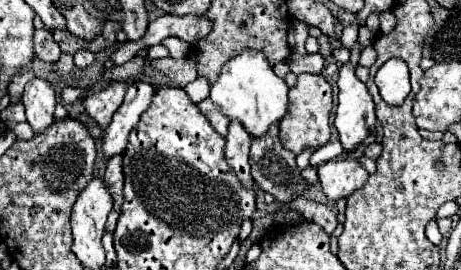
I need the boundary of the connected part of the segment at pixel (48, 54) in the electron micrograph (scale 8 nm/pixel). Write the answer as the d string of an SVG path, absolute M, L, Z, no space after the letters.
M46 29L34 31L34 55L46 63L56 63L60 57L60 47Z

